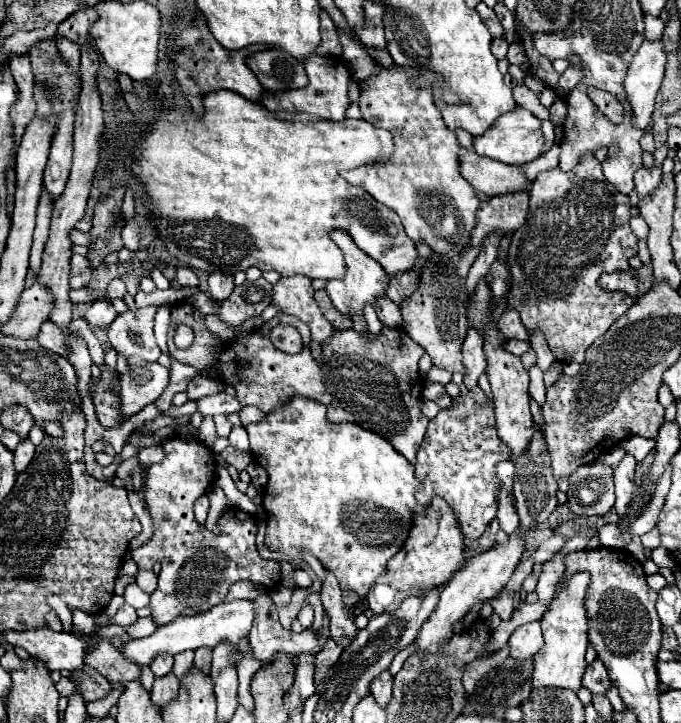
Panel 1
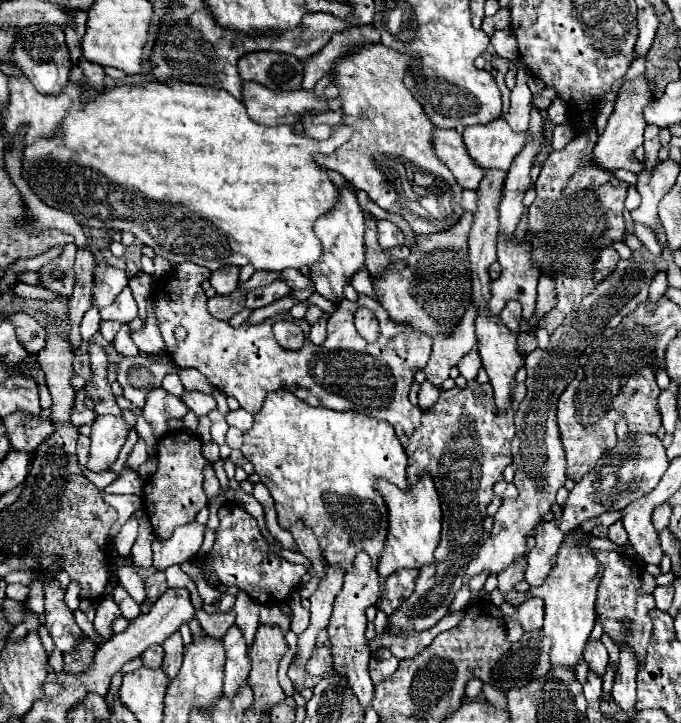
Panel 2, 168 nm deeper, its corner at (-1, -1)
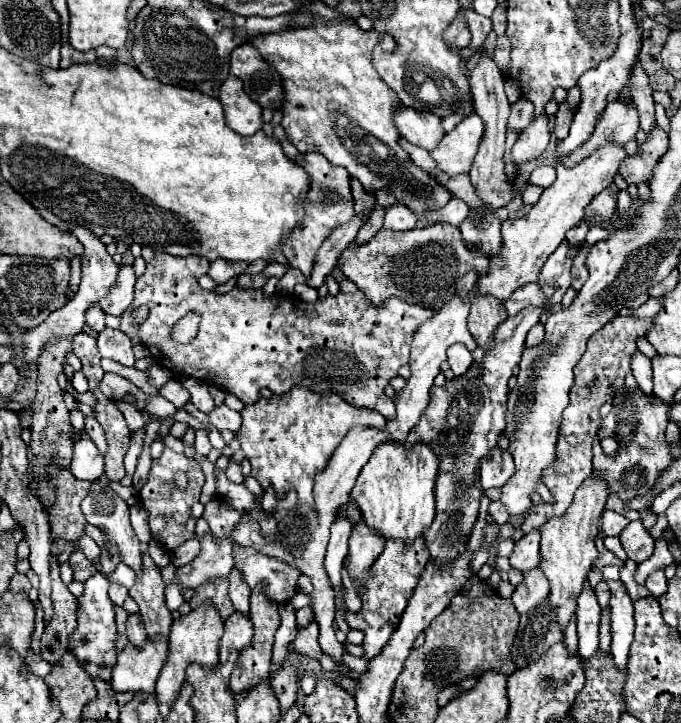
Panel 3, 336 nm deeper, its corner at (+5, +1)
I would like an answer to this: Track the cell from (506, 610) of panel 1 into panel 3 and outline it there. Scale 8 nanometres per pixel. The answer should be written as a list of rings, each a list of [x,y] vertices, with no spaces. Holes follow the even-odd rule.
[[[530,532],[530,534],[522,536],[514,546],[514,552],[510,556],[510,566],[520,572],[528,572],[528,570],[536,568],[536,562],[540,562],[538,542],[540,542],[538,532]]]

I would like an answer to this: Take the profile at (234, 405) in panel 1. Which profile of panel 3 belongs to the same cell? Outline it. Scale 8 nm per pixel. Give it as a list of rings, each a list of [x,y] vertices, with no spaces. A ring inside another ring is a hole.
[[[170,380],[160,388],[160,394],[170,400],[176,408],[184,408],[190,402],[190,392],[178,382],[178,380]]]

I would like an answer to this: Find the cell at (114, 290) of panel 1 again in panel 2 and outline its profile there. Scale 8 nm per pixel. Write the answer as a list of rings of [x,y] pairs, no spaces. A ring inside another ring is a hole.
[[[110,264],[96,266],[94,270],[94,288],[92,288],[92,306],[98,310],[110,306],[114,298],[128,286],[126,270],[114,268]]]

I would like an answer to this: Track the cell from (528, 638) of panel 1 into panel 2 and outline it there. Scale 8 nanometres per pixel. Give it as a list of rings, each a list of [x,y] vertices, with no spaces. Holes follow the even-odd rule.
[[[528,598],[524,604],[520,604],[518,608],[510,606],[508,602],[504,602],[500,606],[500,610],[504,612],[504,618],[506,622],[508,620],[518,620],[524,628],[524,632],[530,632],[530,630],[538,630],[542,628],[542,622],[544,622],[544,604],[542,604],[542,598]]]

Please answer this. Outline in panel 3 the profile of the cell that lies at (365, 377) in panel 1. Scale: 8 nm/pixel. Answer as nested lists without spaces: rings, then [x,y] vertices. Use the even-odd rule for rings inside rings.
[[[160,252],[152,258],[152,262],[148,262],[144,276],[136,280],[134,302],[124,312],[120,330],[130,338],[140,336],[158,366],[180,376],[192,376],[200,382],[220,386],[240,398],[244,406],[250,406],[260,398],[260,388],[268,388],[272,394],[284,396],[294,386],[306,386],[318,394],[334,392],[356,408],[370,408],[380,412],[386,420],[396,416],[394,400],[384,394],[384,388],[392,378],[398,376],[400,366],[410,362],[414,332],[434,314],[432,310],[410,306],[398,298],[392,298],[392,302],[386,302],[380,310],[376,310],[376,306],[372,306],[372,302],[368,302],[368,298],[360,294],[360,288],[350,280],[340,282],[338,296],[326,296],[324,302],[318,300],[314,304],[306,304],[302,300],[294,300],[294,296],[284,294],[266,298],[262,290],[240,288],[232,288],[228,294],[218,296],[198,286],[198,278],[208,272],[208,264],[210,262],[206,258],[178,258]],[[138,306],[148,306],[150,312],[140,326],[134,326],[132,320]],[[186,312],[198,312],[202,320],[198,326],[198,336],[190,344],[178,344],[172,340],[170,330],[180,318],[186,316]]]

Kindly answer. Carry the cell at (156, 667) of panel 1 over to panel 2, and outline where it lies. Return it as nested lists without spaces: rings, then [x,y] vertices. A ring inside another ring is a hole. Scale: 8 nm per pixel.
[[[160,646],[146,648],[146,652],[142,652],[142,662],[148,668],[160,668],[162,666],[162,658],[164,658],[164,650]]]

